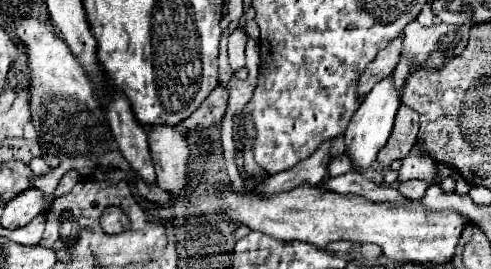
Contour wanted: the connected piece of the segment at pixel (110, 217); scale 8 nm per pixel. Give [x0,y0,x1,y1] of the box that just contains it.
[100,206,130,234]

